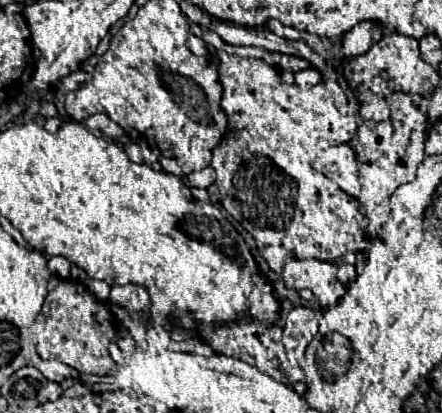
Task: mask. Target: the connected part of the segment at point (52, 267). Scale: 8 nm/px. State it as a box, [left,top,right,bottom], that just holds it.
[47,255,71,279]

